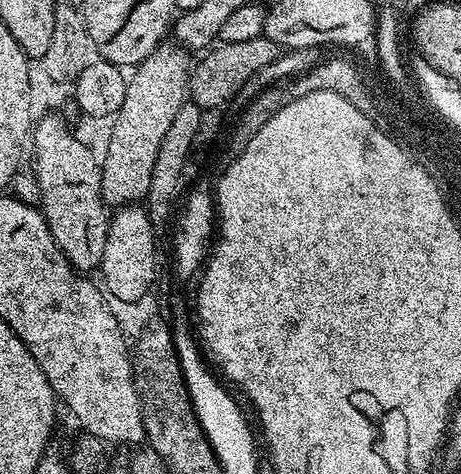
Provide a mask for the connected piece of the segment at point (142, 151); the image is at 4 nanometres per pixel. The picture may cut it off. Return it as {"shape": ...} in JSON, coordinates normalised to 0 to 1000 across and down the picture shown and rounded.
{"shape":[[[388,93],[364,95],[345,97],[284,150],[273,211],[265,211],[265,228],[241,259],[243,293],[234,300],[234,319],[221,325],[217,361],[226,422],[236,437],[262,439],[319,420],[334,338],[343,338],[343,312],[351,312],[351,295],[386,228],[410,213],[408,173],[416,165],[419,116]]]}

